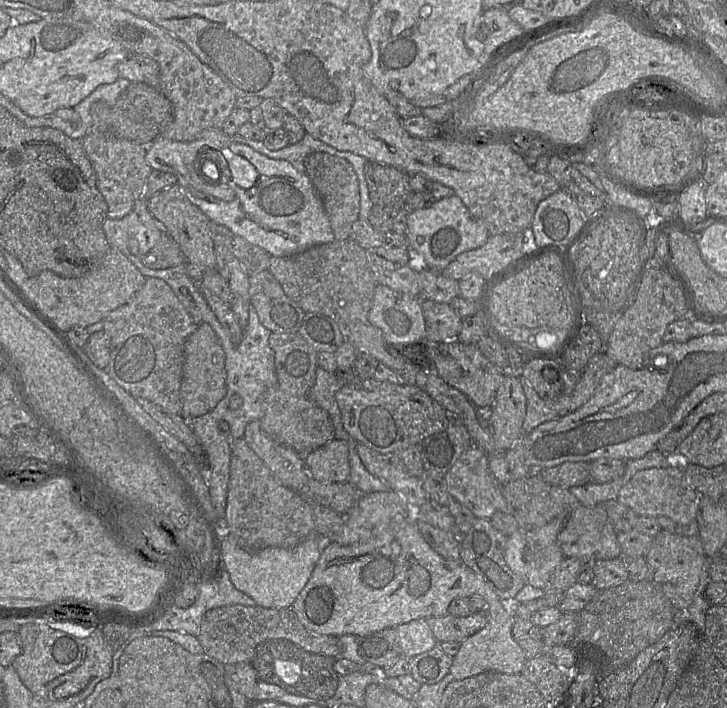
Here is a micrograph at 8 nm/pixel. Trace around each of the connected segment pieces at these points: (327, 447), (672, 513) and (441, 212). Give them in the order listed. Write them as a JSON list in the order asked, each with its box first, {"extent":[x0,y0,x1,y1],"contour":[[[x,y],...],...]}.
[{"extent":[304,439,350,483],"contour":[[[332,439],[305,454],[304,463],[310,477],[321,483],[347,482],[350,475],[348,442]]]},{"extent":[617,463,700,525],"contour":[[[673,463],[667,468],[649,468],[638,471],[619,491],[617,501],[629,507],[638,517],[666,516],[681,525],[697,518],[700,495],[688,483],[682,467]]]},{"extent":[406,193,490,272],"contour":[[[455,193],[435,200],[429,207],[417,209],[408,214],[406,237],[412,249],[412,256],[423,267],[441,272],[459,254],[479,248],[490,234],[486,226],[474,219],[461,198]]]}]

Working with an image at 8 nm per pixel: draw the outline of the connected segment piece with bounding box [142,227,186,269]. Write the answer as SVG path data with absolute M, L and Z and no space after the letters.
M162 227L160 241L142 257L142 263L151 269L166 269L186 264L186 258Z

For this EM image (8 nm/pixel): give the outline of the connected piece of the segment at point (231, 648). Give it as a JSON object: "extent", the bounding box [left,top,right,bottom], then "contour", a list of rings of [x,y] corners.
{"extent":[197,604,342,664],"contour":[[[239,604],[213,608],[204,614],[197,638],[204,653],[222,664],[251,663],[256,647],[270,639],[286,639],[318,655],[339,658],[342,654],[339,636],[311,632],[300,622],[292,608],[264,608]]]}

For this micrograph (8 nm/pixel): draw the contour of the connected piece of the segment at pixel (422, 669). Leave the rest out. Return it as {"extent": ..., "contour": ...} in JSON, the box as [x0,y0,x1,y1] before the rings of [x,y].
{"extent":[409,645,453,684],"contour":[[[439,645],[409,659],[411,675],[421,684],[435,684],[450,671],[453,657],[446,654]]]}

